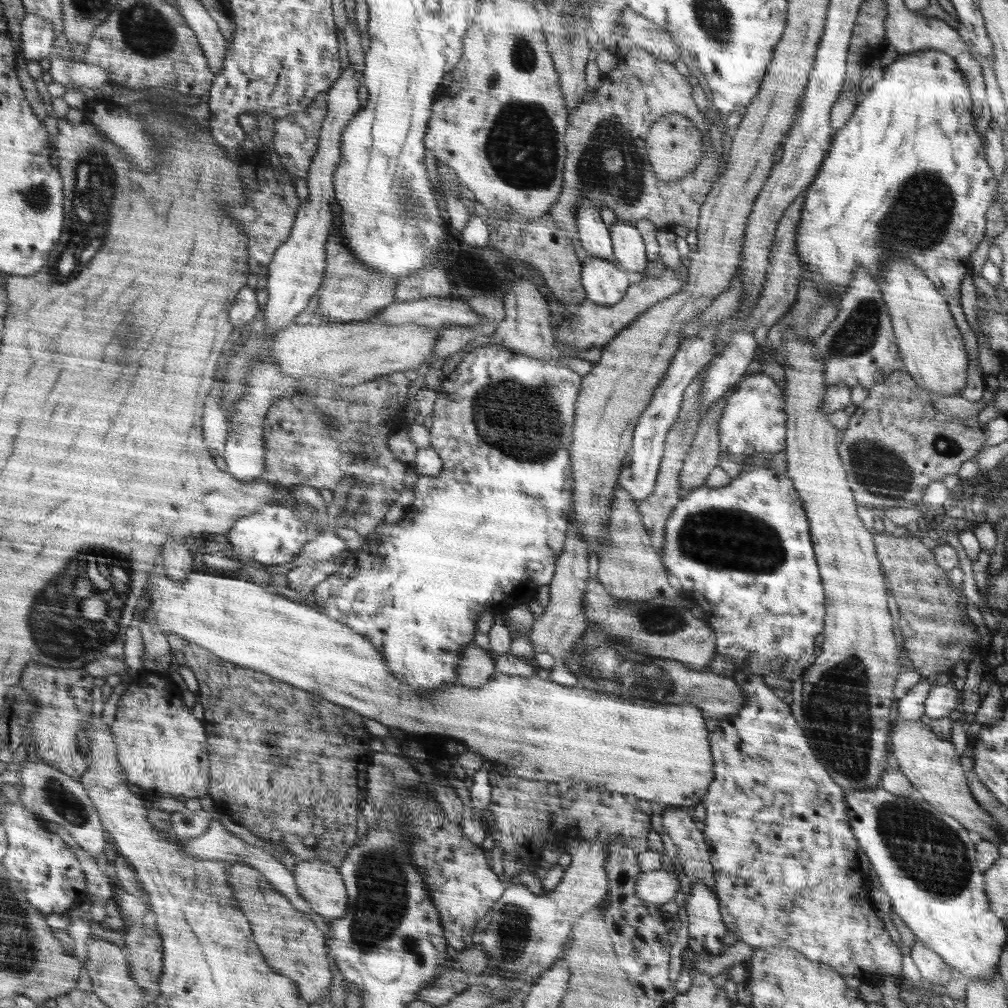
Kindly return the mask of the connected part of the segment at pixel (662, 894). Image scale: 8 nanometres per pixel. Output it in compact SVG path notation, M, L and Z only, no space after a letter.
M668 864L664 868L642 873L635 884L635 896L657 906L672 901L679 890L678 875Z

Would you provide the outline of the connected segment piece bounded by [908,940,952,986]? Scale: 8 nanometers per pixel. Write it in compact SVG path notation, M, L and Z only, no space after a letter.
M918 940L908 951L923 979L929 980L934 985L948 984L952 978L950 976L951 966L937 952Z

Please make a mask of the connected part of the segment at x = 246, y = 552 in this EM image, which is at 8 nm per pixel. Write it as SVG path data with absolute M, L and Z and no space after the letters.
M271 502L250 516L239 519L230 533L228 545L240 556L248 556L264 565L281 565L299 557L302 546L308 541L303 520L289 506Z

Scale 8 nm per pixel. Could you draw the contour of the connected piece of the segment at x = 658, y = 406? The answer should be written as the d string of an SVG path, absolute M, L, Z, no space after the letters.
M716 323L706 325L696 336L679 344L679 350L675 352L670 370L664 375L663 382L659 383L659 387L654 392L654 399L640 415L639 422L636 423L634 442L630 453L631 463L629 466L622 468L618 482L636 502L648 498L655 487L666 435L678 418L684 391L694 380L695 374L698 374L703 366L709 364L711 358L713 358L713 352L715 352L713 340L717 335L719 325Z

